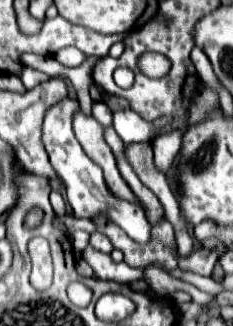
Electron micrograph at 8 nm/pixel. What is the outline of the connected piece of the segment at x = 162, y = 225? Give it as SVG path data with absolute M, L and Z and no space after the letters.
M162 218L158 224L152 226L152 240L148 244L136 244L122 228L116 228L110 220L92 220L104 236L110 238L114 248L122 250L124 262L132 268L144 268L152 264L160 264L164 270L176 270L178 264L178 250L172 224Z

